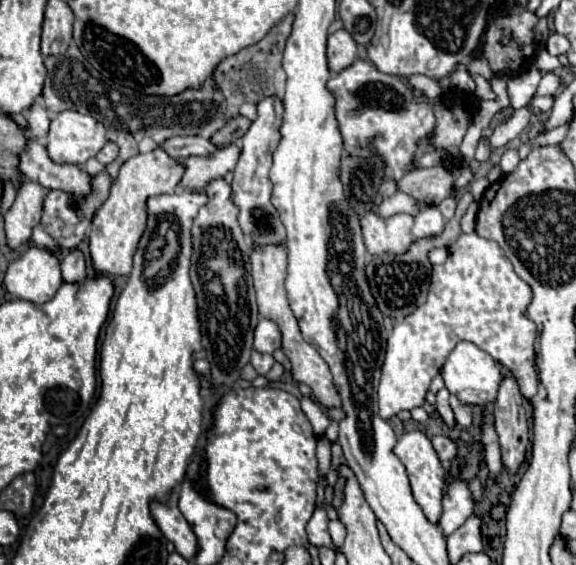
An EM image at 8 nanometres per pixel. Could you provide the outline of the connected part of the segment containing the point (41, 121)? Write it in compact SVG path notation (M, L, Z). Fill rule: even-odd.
M34 102L34 106L28 110L26 118L28 118L28 128L34 136L46 136L48 134L50 118L48 118L42 102Z

